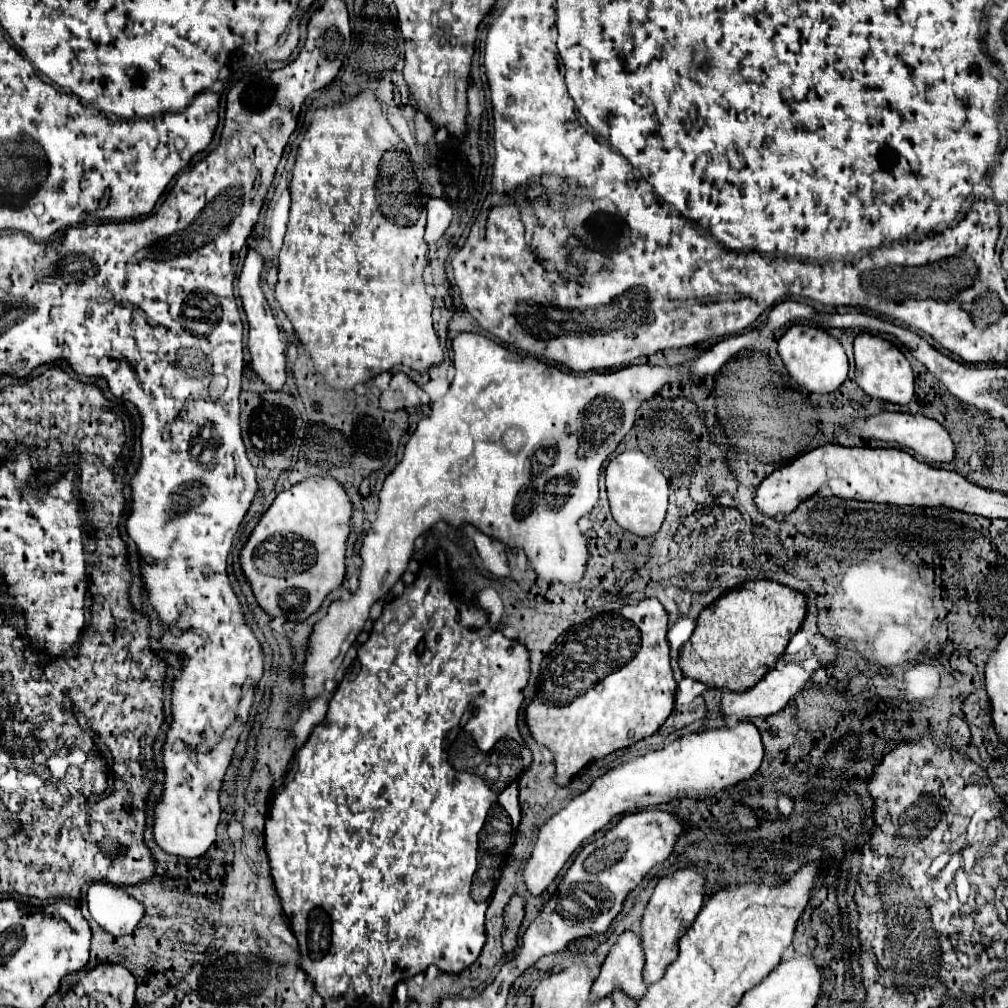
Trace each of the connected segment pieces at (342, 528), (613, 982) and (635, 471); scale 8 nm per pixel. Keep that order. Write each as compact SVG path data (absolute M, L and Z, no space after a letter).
M312 476L276 496L240 552L242 572L252 586L258 606L270 618L304 622L342 584L350 514L350 500L332 478Z
M624 932L610 954L606 956L598 978L592 984L590 1002L610 996L614 990L624 992L628 998L640 1000L646 994L646 984L642 982L644 952L636 932Z
M626 450L608 462L604 476L606 476L610 512L614 520L624 530L640 538L654 536L664 522L668 506L668 480L664 478L664 474L660 474L654 462L650 462L650 458L646 458L640 450Z

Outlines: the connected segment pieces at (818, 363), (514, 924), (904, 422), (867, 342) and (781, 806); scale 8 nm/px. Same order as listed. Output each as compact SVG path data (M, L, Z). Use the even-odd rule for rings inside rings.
M794 324L778 340L778 352L782 356L782 362L788 370L788 374L798 384L806 386L810 392L818 392L818 394L834 392L848 378L846 352L844 352L842 344L836 338L832 338L826 330L804 326L804 324Z
M514 896L504 908L504 932L502 932L502 948L504 952L512 952L518 946L518 930L524 918L524 900L522 896Z
M882 412L882 414L876 414L872 418L866 418L866 420L858 420L858 422L848 422L848 430L850 432L856 432L856 434L862 434L864 438L876 438L876 440L886 440L886 442L898 442L902 446L908 446L912 448L916 454L924 456L930 464L936 464L936 462L950 462L954 458L954 442L948 434L948 430L932 420L932 418L926 418L926 416L920 416L920 414L902 414L902 412Z
M858 334L854 338L854 360L856 360L856 382L872 398L908 404L914 396L914 376L906 356L888 340L874 334Z
M780 794L778 796L778 804L776 804L776 810L778 810L778 818L784 820L792 814L794 810L794 798L790 794Z

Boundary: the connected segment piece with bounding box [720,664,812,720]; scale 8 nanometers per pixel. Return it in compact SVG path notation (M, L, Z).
M778 664L756 686L748 688L742 694L724 690L722 700L720 700L720 714L722 714L722 718L736 716L738 720L746 720L746 718L754 718L754 716L770 716L770 714L776 714L778 710L782 710L790 702L792 696L796 696L804 688L804 684L808 682L810 674L812 672L808 672L800 664Z

